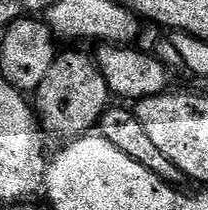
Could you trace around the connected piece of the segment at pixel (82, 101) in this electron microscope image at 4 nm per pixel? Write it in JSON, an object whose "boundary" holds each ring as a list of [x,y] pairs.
{"boundary":[[[60,51],[53,66],[49,66],[45,73],[41,86],[34,90],[33,108],[42,131],[48,137],[56,136],[59,142],[70,142],[88,135],[98,125],[101,114],[112,100],[109,86],[92,57],[90,60],[83,52]]]}

